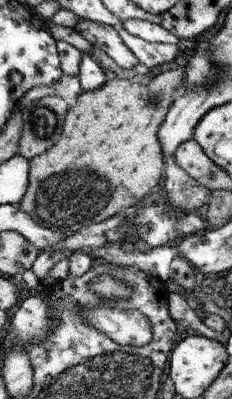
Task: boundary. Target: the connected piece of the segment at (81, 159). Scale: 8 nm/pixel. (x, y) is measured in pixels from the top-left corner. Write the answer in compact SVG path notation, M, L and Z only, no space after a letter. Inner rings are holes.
M184 67L160 72L148 84L117 77L98 90L80 93L76 104L69 107L66 113L60 140L50 150L34 156L30 161L28 188L17 205L20 210L50 230L67 229L73 233L82 226L113 221L125 209L134 207L164 178L165 160L157 134L182 84Z

